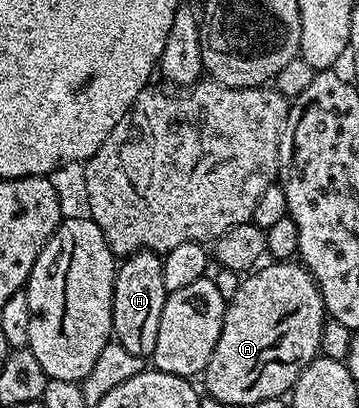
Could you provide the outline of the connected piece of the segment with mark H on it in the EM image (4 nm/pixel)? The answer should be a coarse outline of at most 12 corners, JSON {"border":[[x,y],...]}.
{"border":[[161,254],[119,262],[112,337],[148,359],[165,291]]}

